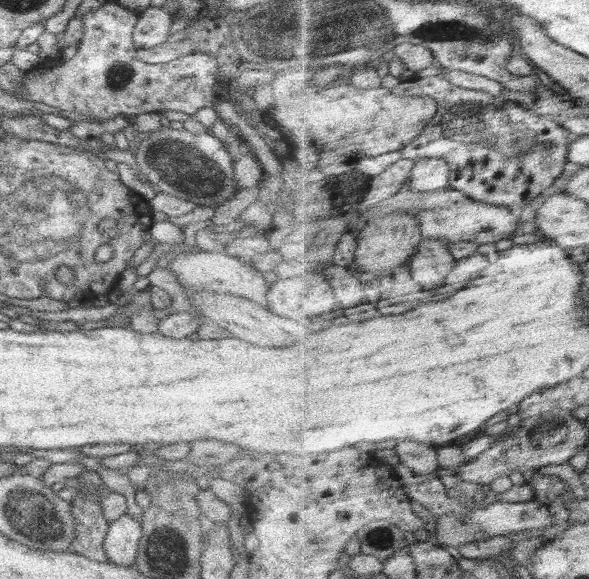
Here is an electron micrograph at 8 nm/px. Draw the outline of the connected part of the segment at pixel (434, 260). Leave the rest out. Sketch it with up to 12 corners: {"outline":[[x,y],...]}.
{"outline":[[437,237],[421,242],[409,263],[415,282],[446,283],[458,258]]}

